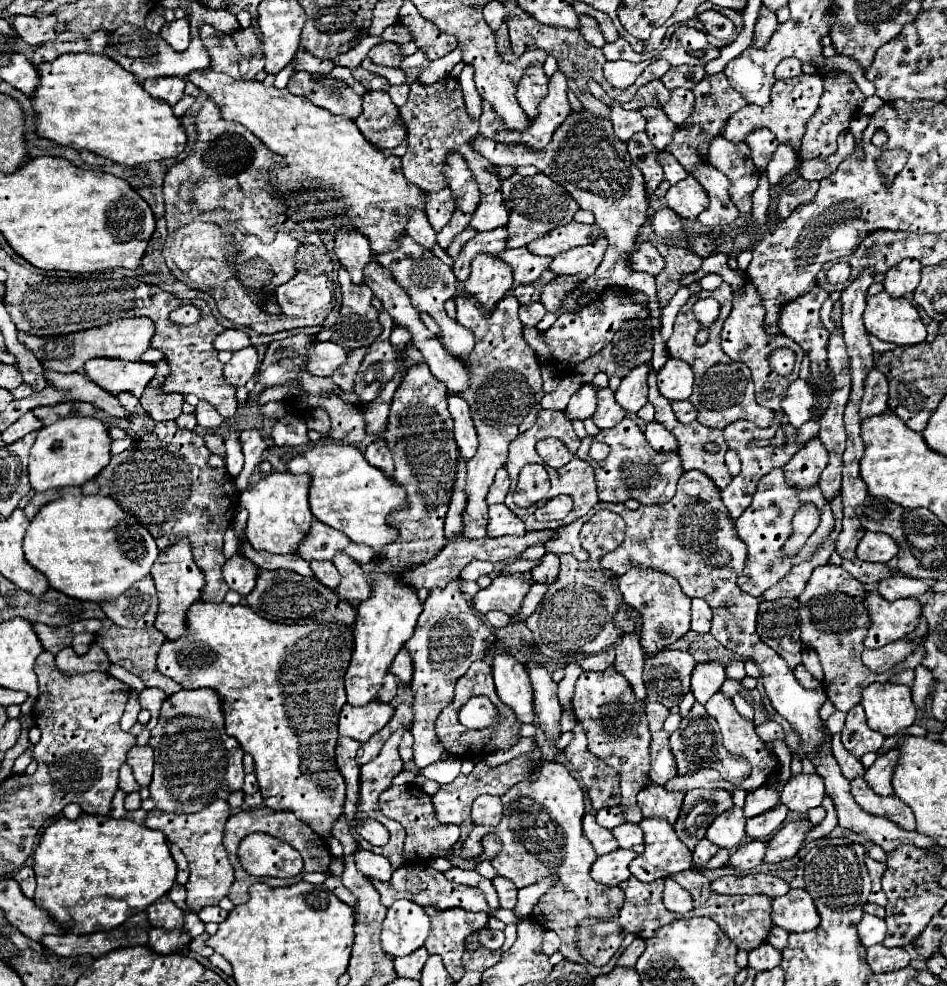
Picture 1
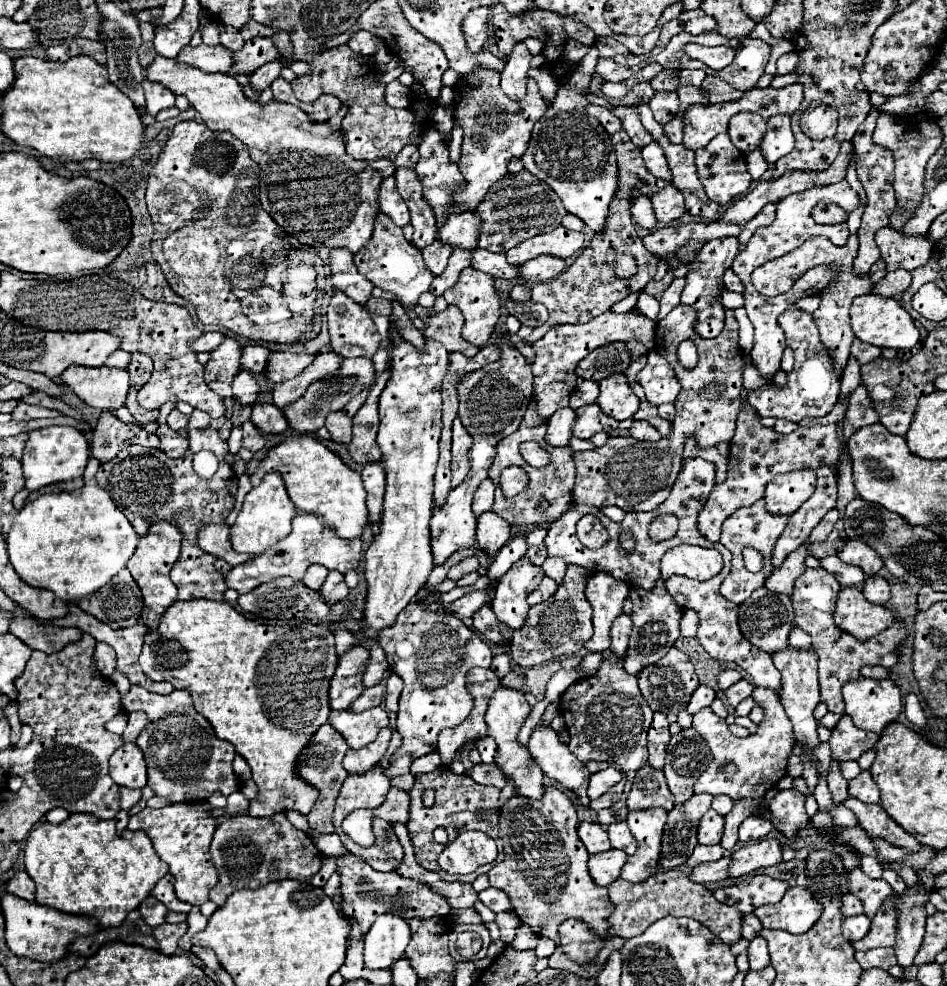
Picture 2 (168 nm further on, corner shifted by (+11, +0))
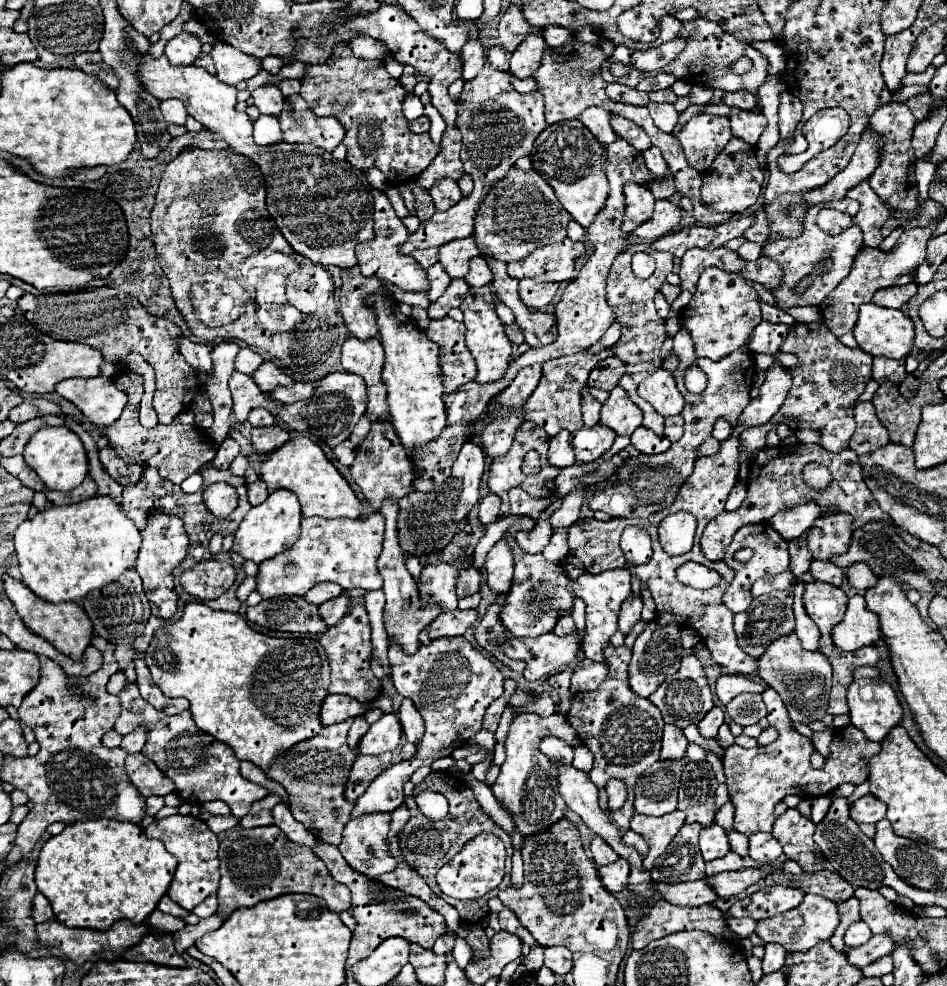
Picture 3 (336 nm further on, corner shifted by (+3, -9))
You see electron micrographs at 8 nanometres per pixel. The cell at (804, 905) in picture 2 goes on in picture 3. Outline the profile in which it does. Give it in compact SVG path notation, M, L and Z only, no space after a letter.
M807 893L799 907L795 907L791 911L785 911L781 915L769 917L769 919L761 919L757 923L757 931L755 933L765 943L779 943L779 945L783 945L785 951L809 951L819 941L829 939L837 925L839 925L837 905L833 901L829 901L829 899L825 899L825 897Z

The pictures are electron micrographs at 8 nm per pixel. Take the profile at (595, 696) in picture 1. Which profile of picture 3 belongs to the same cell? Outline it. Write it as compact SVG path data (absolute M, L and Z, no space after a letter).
M605 647L605 659L611 665L607 681L595 689L595 691L585 691L585 693L575 693L571 711L567 715L567 721L573 725L577 731L579 739L583 745L589 747L589 751L595 757L593 769L589 771L591 781L603 789L609 779L621 779L629 787L629 799L627 803L611 813L611 821L619 825L619 829L627 829L629 821L633 817L633 787L637 777L651 767L659 759L659 749L661 749L661 735L663 735L663 717L653 707L653 703L645 697L639 697L633 693L629 687L629 659L631 651L627 647Z

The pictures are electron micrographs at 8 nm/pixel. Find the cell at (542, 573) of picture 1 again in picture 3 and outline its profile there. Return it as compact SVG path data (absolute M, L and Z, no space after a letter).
M565 613L565 615L561 615L561 619L557 619L557 625L555 625L553 633L555 633L555 635L567 635L567 633L571 633L573 629L575 629L573 617L571 617L569 613Z

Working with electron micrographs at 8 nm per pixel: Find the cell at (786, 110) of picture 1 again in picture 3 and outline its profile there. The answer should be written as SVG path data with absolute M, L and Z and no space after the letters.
M709 113L693 115L677 135L689 165L693 165L699 173L709 169L717 153L725 147L725 143L729 143L731 137L733 133L729 127L729 117Z

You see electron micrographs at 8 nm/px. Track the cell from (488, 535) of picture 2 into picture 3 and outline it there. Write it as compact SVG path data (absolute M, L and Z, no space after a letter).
M507 539L497 541L485 557L485 571L487 571L487 585L495 593L509 591L513 579L513 553Z

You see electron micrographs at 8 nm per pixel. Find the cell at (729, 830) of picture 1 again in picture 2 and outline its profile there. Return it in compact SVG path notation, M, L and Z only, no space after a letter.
M707 810L699 820L699 844L719 844L723 836L723 818L715 810Z

